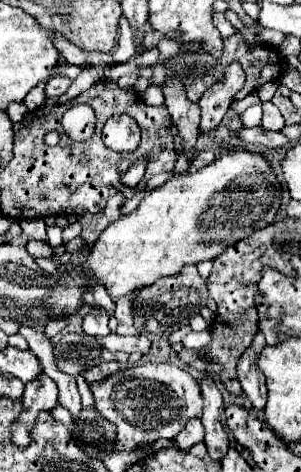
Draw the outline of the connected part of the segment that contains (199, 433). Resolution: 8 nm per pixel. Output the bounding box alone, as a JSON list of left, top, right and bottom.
[174,419,204,451]

